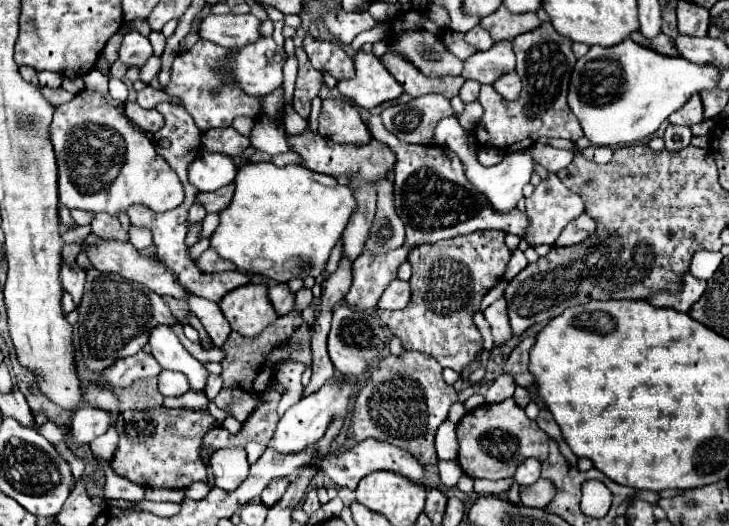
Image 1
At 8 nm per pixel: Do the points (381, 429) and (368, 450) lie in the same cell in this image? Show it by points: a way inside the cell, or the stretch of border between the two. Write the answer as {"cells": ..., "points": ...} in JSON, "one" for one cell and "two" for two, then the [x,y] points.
{"cells":"two","points":[[342,448],[344,450],[351,450],[361,441],[372,438],[372,440],[384,441],[385,443],[405,449],[424,466]]}

